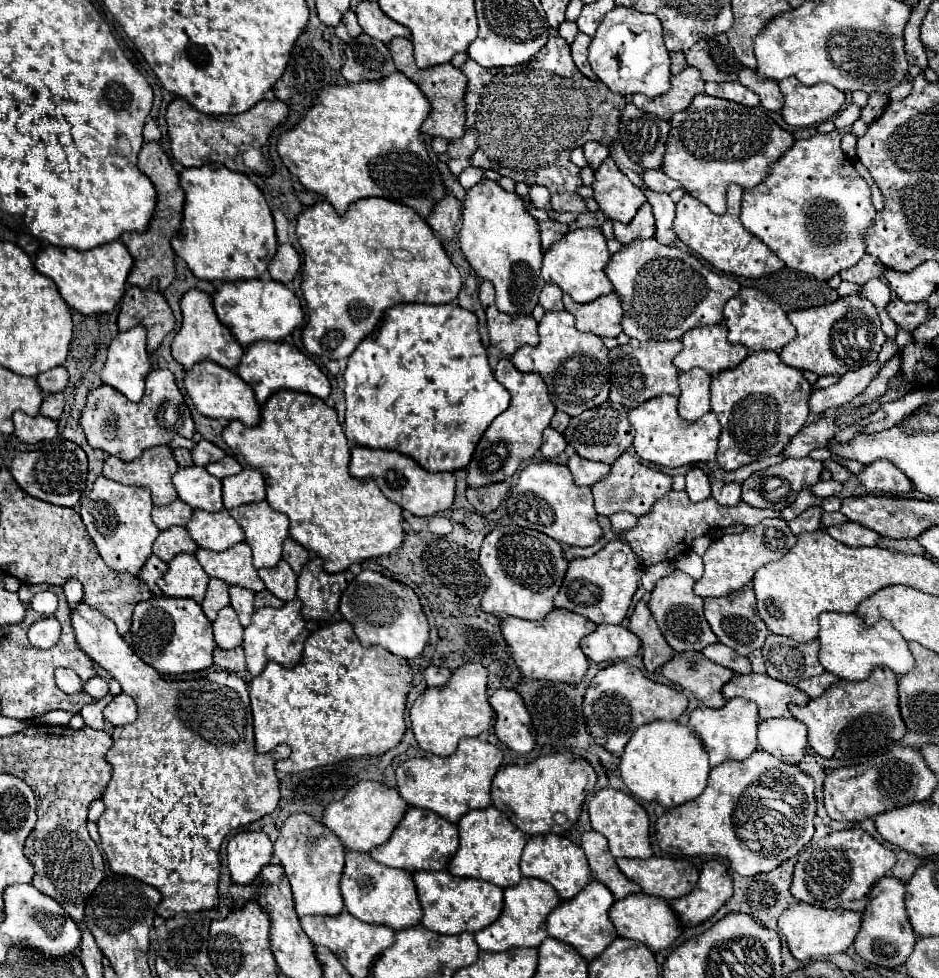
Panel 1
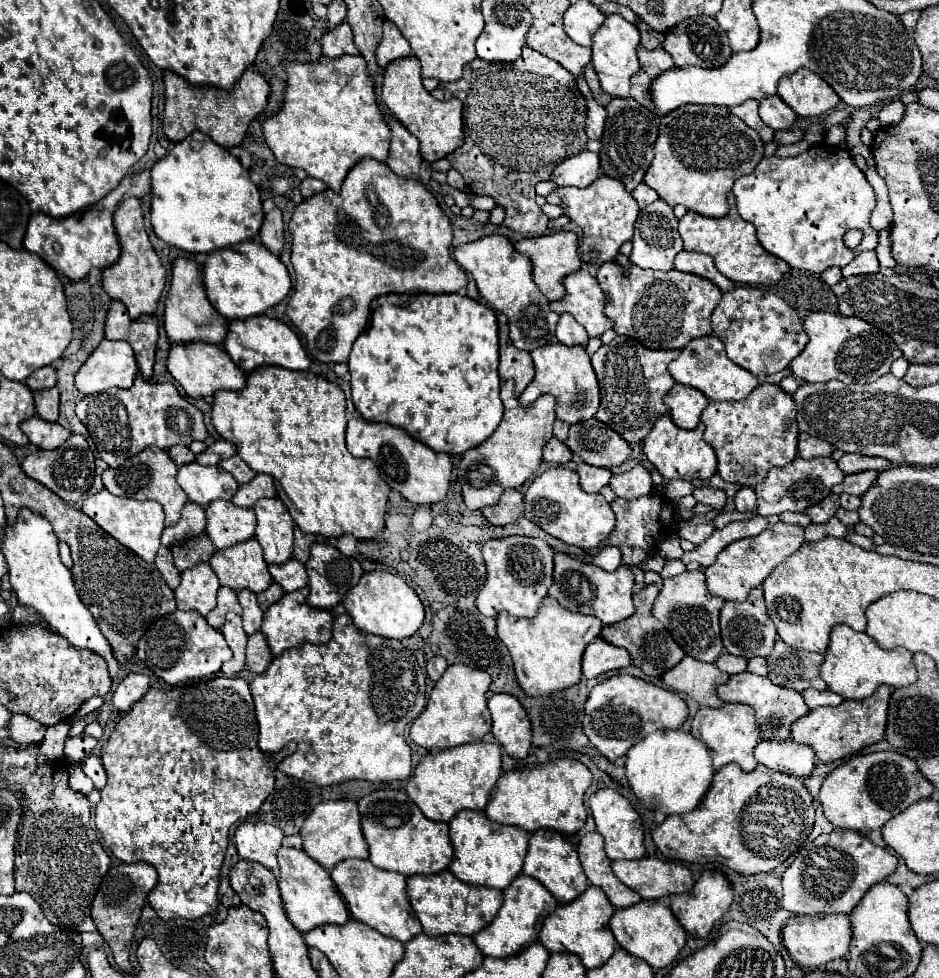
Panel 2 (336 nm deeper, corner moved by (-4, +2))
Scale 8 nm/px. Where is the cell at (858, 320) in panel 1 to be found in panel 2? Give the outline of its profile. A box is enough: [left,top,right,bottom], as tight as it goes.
[790,312,902,384]

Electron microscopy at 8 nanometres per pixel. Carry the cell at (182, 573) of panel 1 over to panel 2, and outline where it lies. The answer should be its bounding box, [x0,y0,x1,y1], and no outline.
[176,562,220,616]

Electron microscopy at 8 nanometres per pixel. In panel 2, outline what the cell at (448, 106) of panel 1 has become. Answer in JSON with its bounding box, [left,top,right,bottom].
[382,56,464,162]

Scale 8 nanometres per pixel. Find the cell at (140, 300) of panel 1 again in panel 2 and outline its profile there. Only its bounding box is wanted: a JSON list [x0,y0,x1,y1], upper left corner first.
[106,300,158,380]

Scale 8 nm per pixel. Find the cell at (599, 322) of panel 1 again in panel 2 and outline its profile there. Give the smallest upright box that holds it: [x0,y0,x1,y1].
[550,268,614,336]

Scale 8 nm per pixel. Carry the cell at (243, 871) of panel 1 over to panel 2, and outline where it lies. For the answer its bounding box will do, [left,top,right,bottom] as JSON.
[234,822,284,870]

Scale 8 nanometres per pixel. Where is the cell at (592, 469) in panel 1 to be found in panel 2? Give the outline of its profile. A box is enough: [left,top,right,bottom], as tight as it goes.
[576,464,612,492]

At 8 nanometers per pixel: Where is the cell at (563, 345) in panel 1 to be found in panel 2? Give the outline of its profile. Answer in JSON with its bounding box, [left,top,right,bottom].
[518,344,600,424]

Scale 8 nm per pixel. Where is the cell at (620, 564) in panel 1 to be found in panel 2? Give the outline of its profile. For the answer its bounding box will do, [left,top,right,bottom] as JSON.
[548,554,634,626]

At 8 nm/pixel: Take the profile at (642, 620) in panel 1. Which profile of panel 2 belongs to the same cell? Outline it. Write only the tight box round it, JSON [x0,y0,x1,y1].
[600,586,684,678]

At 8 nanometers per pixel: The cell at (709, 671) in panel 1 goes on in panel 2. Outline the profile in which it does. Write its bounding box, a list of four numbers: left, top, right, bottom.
[662,656,728,708]

